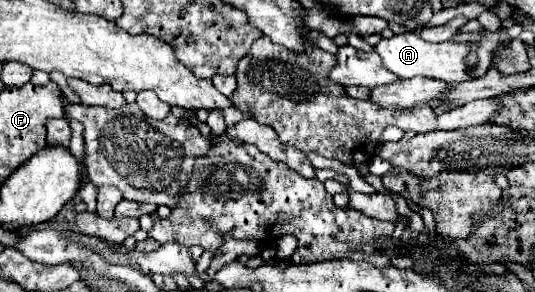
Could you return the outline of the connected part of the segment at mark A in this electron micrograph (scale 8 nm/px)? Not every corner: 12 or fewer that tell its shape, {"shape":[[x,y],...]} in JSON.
{"shape":[[383,38],[375,52],[399,78],[471,80],[471,42]]}

